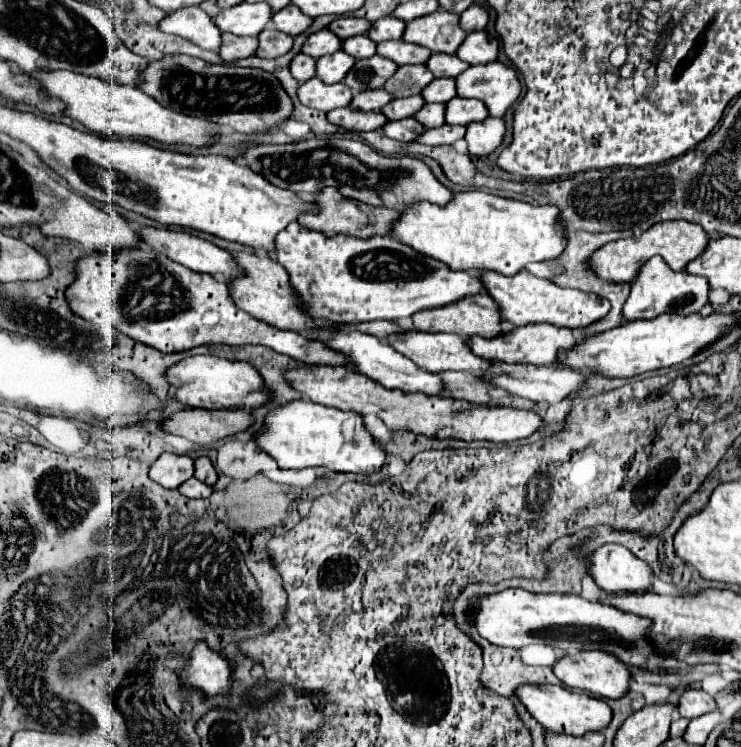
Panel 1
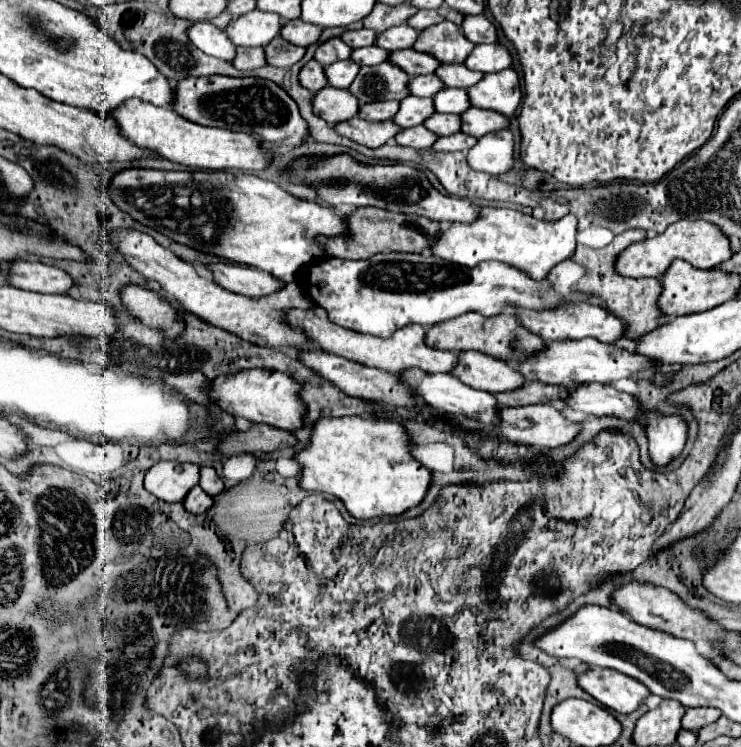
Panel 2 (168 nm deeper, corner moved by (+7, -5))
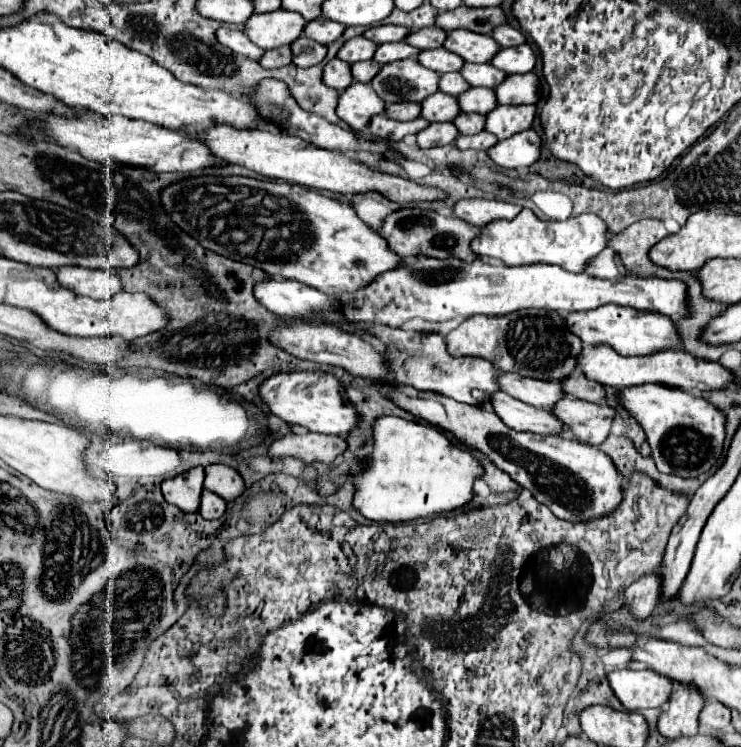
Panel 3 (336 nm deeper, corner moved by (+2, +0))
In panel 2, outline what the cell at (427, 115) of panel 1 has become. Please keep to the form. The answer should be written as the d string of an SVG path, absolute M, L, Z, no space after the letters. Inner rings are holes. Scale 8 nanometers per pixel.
M434 114L430 116L424 126L428 130L432 130L438 136L452 136L456 132L460 132L460 116L458 114Z

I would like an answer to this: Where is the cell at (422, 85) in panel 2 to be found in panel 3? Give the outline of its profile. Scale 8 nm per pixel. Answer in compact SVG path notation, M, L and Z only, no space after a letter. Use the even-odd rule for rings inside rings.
M443 73L439 77L439 91L443 93L457 95L457 93L463 93L465 89L469 89L469 83L465 83L465 79L459 73Z

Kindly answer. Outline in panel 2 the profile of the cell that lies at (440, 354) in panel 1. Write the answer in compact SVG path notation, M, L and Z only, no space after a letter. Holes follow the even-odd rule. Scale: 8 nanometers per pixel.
M460 352L460 366L452 372L464 384L490 394L514 392L526 384L526 378L506 362L476 352Z

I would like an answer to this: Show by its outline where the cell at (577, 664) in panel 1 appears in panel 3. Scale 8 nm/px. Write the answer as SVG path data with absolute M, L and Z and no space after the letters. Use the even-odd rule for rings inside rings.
M649 669L611 671L607 673L607 681L627 711L661 707L669 701L673 689L673 681L667 677L657 677L657 673L649 673Z

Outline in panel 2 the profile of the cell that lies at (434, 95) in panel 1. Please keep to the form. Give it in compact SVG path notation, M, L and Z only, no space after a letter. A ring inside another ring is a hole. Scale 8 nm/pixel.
M442 88L434 96L436 112L446 112L446 114L464 114L464 110L470 108L468 94L466 90L460 88Z

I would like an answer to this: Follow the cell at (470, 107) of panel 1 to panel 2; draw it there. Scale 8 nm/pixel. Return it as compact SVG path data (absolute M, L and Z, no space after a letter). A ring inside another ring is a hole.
M470 108L468 112L462 114L462 132L474 138L482 138L484 134L492 134L508 126L510 126L510 118L504 118L504 114L496 114L492 110Z

